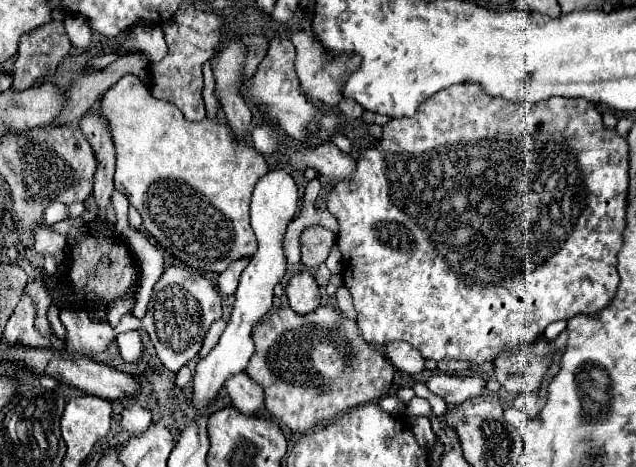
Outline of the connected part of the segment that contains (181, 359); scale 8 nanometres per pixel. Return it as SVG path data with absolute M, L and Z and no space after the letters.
M167 267L153 287L147 315L141 327L149 333L157 357L169 371L179 371L191 359L197 357L203 337L213 321L221 319L221 295L215 285L197 273L189 273L181 267Z

